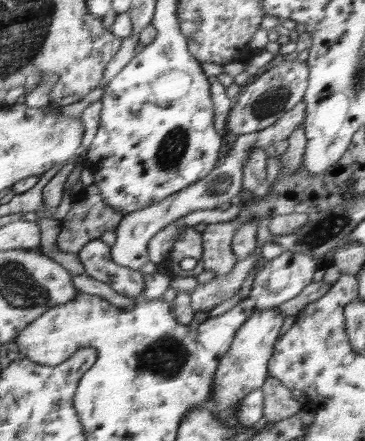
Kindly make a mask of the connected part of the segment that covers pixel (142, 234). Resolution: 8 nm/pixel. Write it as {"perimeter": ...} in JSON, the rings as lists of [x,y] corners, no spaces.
{"perimeter":[[[301,100],[272,126],[267,126],[259,132],[239,135],[232,144],[233,148],[225,156],[223,164],[219,164],[217,169],[213,170],[207,177],[201,178],[200,182],[189,186],[187,190],[181,190],[179,194],[173,194],[172,197],[165,198],[163,202],[159,202],[156,206],[139,210],[137,213],[129,213],[119,225],[119,228],[115,230],[118,237],[111,251],[113,261],[120,266],[127,266],[129,269],[141,270],[145,264],[151,262],[149,244],[163,228],[167,228],[171,222],[177,222],[179,218],[183,218],[187,214],[197,210],[218,208],[238,196],[243,187],[244,164],[248,162],[249,156],[256,151],[265,153],[267,150],[273,151],[280,142],[292,137],[296,129],[303,126],[307,120],[305,108],[307,108],[307,105]]]}

